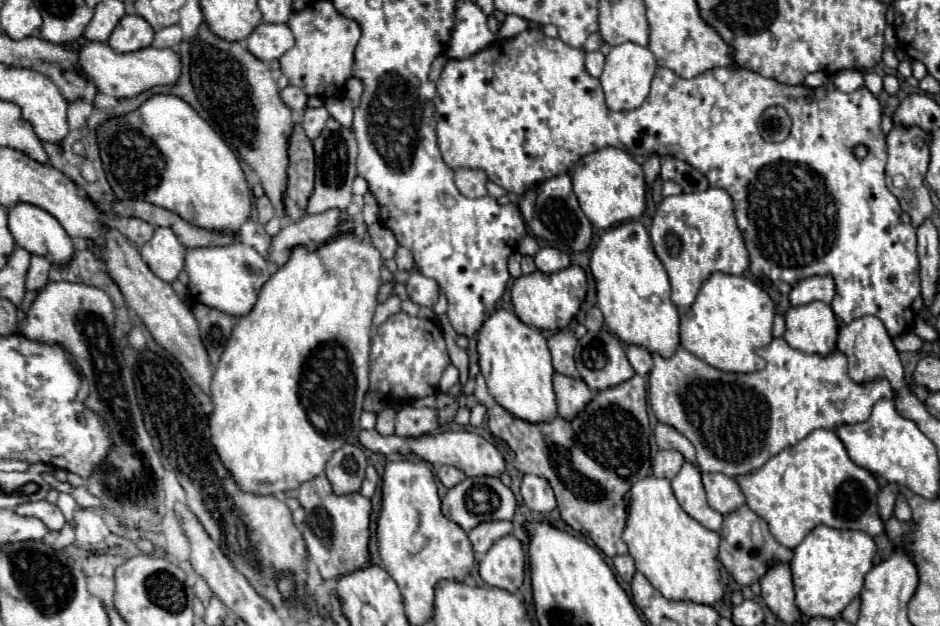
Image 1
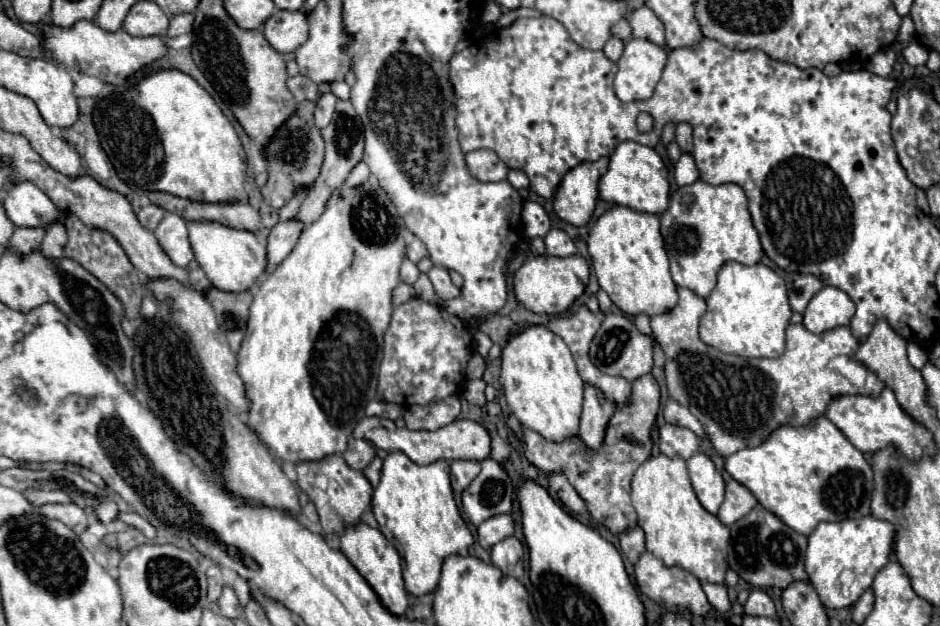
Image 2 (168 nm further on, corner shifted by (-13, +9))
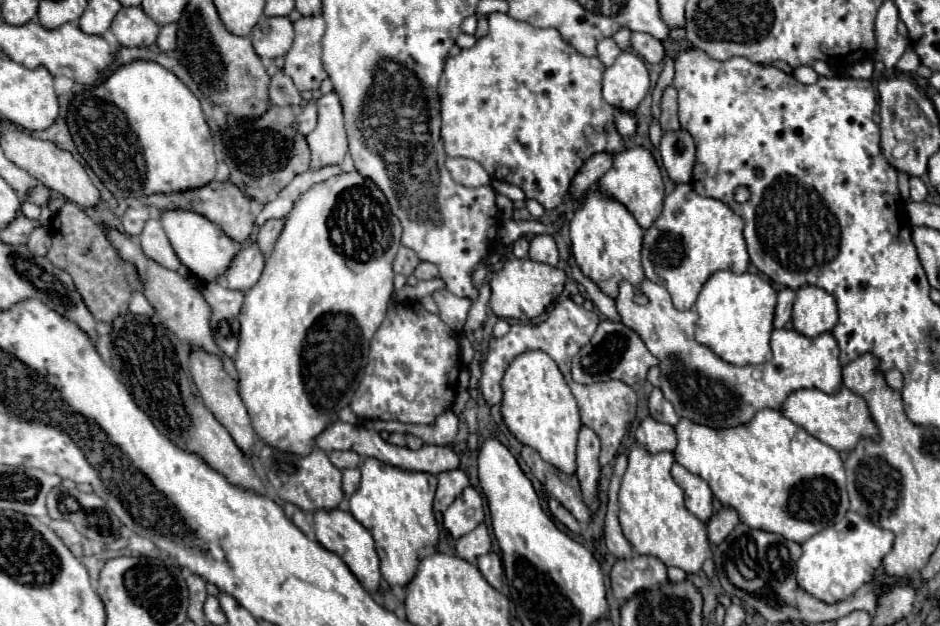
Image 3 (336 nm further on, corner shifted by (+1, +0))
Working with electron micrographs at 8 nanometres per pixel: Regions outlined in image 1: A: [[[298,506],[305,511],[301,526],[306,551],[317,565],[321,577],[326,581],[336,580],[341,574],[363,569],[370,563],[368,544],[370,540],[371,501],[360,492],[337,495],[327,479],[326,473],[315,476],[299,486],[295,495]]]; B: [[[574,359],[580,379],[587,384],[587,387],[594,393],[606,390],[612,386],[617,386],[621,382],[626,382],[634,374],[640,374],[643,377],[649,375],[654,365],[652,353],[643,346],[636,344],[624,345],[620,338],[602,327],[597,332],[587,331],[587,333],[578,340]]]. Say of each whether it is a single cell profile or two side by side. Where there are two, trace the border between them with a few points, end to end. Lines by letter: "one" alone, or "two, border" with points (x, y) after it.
A: one
B: two, border (626, 345), (626, 358), (635, 373)

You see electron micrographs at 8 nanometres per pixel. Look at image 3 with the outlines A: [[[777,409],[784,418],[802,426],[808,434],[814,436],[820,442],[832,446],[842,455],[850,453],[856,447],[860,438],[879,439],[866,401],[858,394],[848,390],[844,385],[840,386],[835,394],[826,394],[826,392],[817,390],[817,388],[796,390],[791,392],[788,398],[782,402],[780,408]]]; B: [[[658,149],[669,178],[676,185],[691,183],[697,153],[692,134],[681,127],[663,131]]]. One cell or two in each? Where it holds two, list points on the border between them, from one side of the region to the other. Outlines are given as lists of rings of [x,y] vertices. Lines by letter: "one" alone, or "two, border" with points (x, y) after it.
A: one
B: one

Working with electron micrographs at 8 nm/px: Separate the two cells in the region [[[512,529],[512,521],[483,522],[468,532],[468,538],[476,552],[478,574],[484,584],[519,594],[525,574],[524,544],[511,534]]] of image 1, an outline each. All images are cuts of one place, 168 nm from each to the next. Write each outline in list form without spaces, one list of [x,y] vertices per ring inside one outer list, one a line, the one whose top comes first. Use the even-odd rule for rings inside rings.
[[[489,521],[475,526],[468,532],[476,557],[480,558],[504,536],[511,534],[513,529],[512,521]]]
[[[509,534],[477,558],[478,574],[485,585],[519,594],[525,574],[523,545],[513,534]]]

